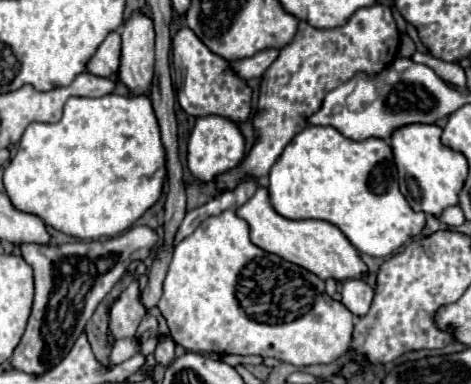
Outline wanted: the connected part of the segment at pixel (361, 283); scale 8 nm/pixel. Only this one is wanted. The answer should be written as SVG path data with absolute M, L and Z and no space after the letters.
M348 279L342 287L342 303L356 315L362 317L372 305L374 289L364 279Z

